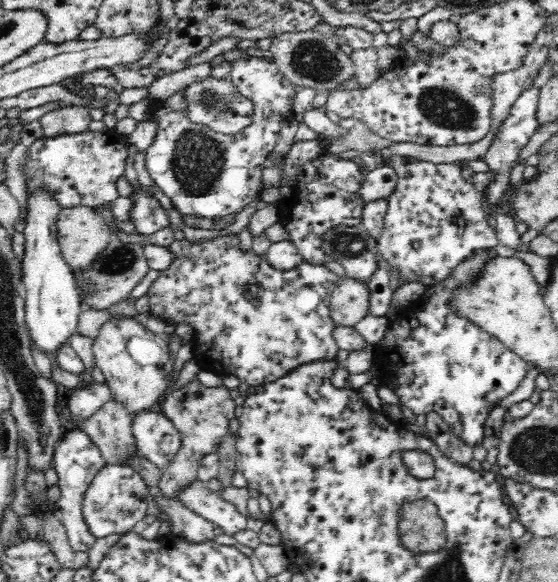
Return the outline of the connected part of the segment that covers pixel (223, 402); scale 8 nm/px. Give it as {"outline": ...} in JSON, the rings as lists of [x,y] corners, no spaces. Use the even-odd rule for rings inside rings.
{"outline":[[[194,379],[180,391],[166,395],[161,408],[181,437],[180,449],[170,458],[167,466],[161,468],[163,491],[166,495],[177,499],[178,488],[197,478],[197,472],[204,456],[216,453],[222,446],[222,442],[230,435],[229,426],[230,420],[235,417],[235,404],[226,387],[206,388]]]}

